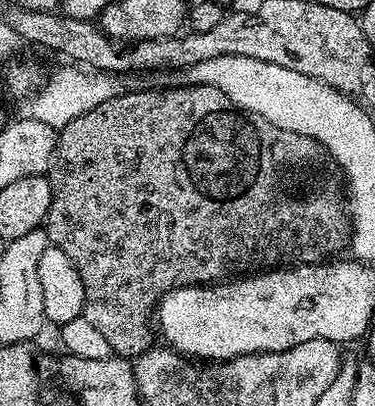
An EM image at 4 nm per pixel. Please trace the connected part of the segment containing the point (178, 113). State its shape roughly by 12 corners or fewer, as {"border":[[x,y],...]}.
{"border":[[215,86],[57,131],[44,223],[119,358],[162,297],[350,245],[329,152]]}

